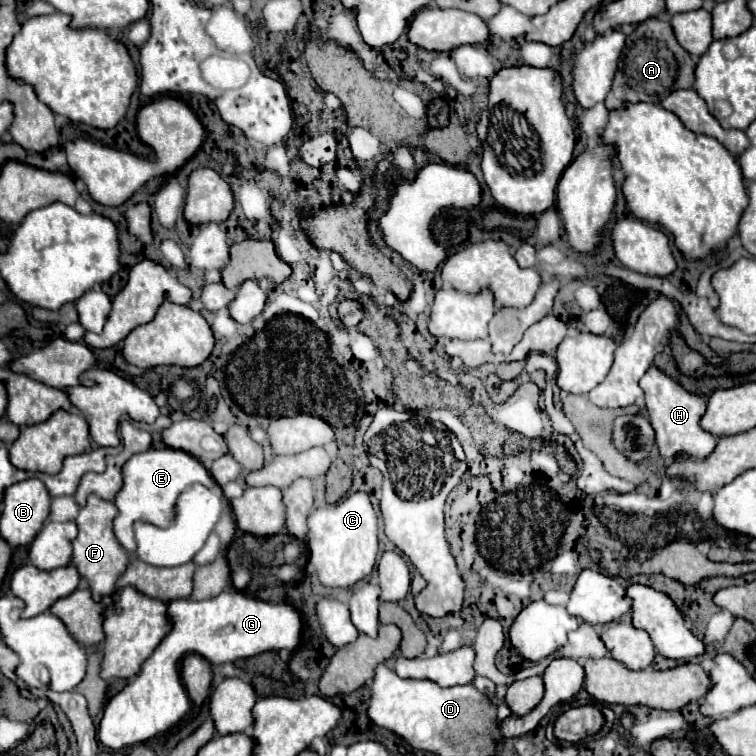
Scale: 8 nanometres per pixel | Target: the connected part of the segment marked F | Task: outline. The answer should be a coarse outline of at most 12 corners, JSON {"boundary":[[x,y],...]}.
{"boundary":[[88,496],[72,564],[92,598],[114,594],[128,566],[114,502]]}

